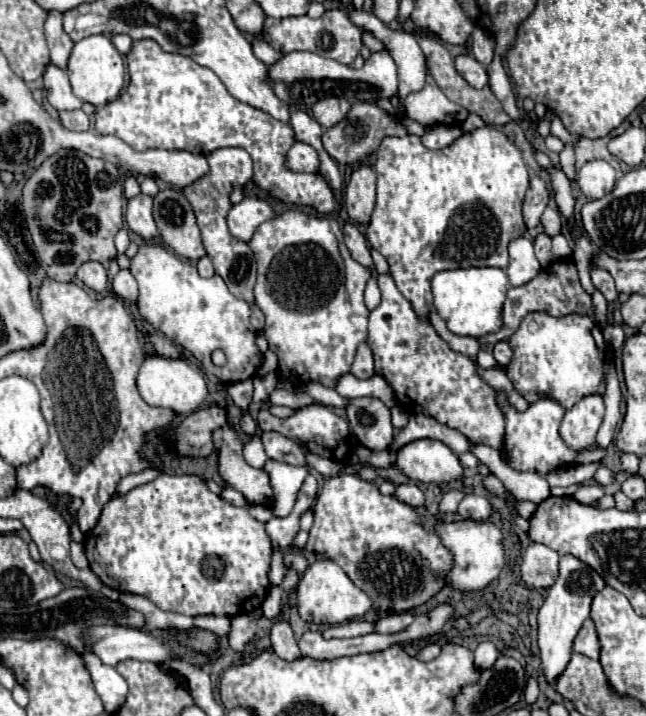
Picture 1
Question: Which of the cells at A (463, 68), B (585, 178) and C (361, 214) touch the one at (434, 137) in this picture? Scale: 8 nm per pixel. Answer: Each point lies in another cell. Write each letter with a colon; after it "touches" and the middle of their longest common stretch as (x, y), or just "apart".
A: apart
B: apart
C: apart

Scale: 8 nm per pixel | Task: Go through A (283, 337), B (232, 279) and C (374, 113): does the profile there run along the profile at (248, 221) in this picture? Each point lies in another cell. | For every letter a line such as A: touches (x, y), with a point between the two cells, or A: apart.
A: touches (261, 225)
B: touches (229, 231)
C: apart

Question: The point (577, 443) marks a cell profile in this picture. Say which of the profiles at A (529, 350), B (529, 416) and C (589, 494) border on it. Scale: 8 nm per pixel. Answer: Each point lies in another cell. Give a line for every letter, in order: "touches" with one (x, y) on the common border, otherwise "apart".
A: touches (580, 398)
B: touches (562, 437)
C: apart

